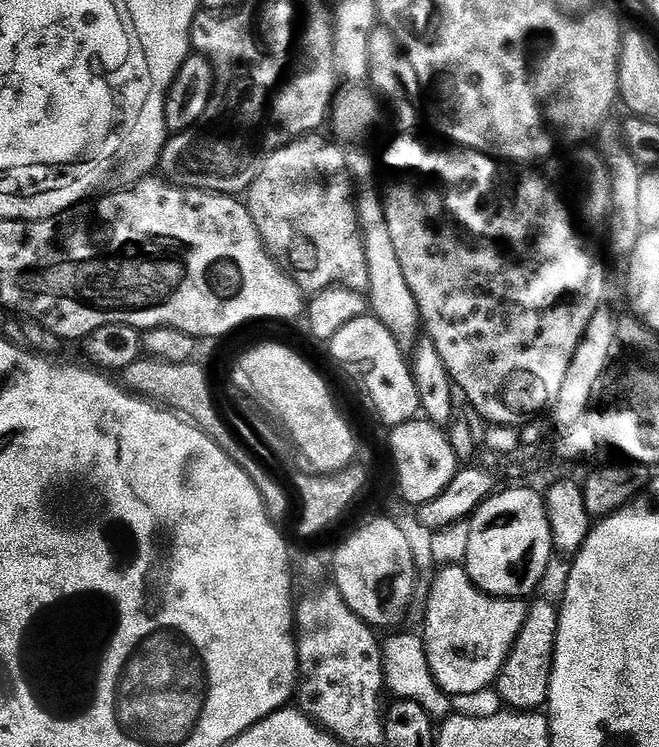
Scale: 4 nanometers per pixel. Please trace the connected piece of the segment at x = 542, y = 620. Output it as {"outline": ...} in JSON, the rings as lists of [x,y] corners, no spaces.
{"outline":[[[540,600],[531,605],[516,645],[512,647],[512,653],[500,672],[500,679],[494,685],[509,709],[540,710],[547,705],[559,625],[560,613],[555,603],[552,605],[548,600]]]}

